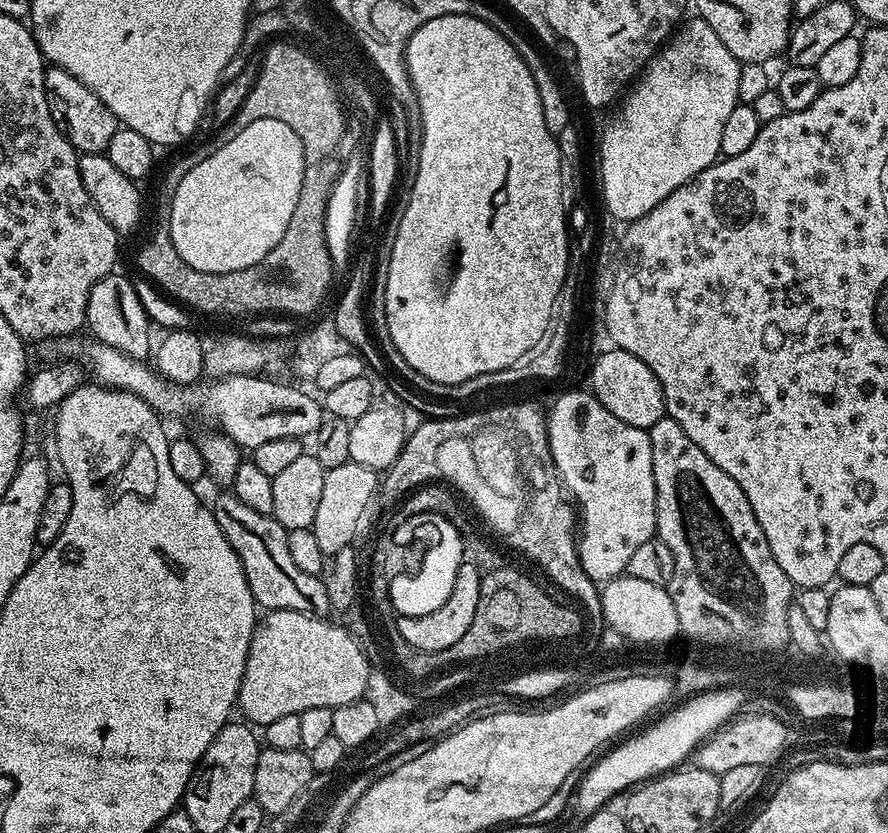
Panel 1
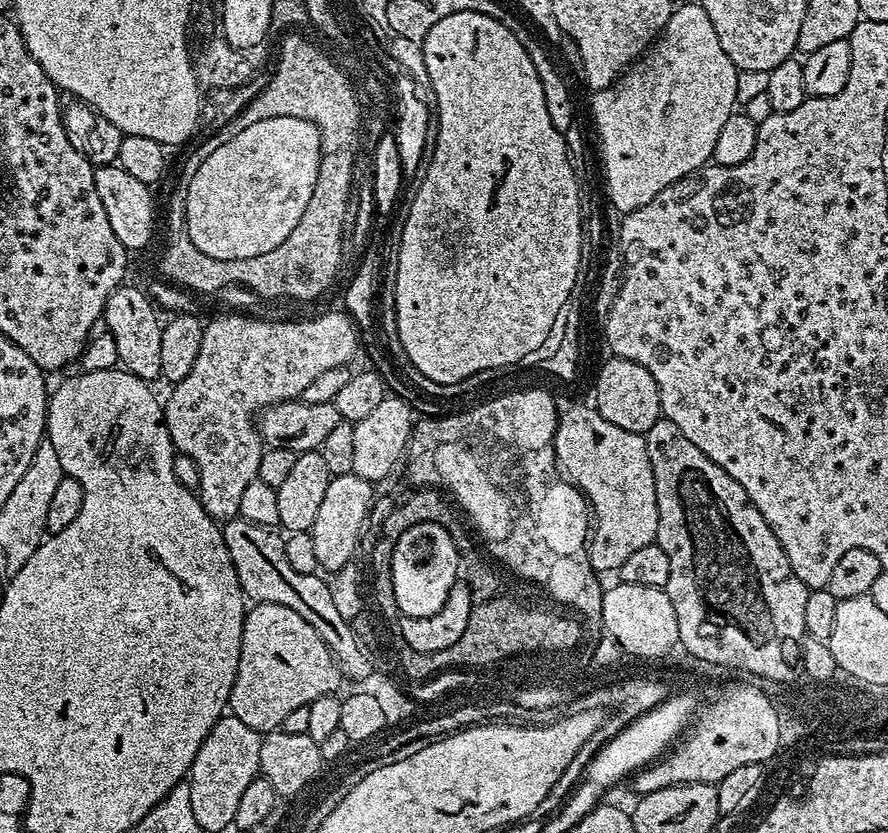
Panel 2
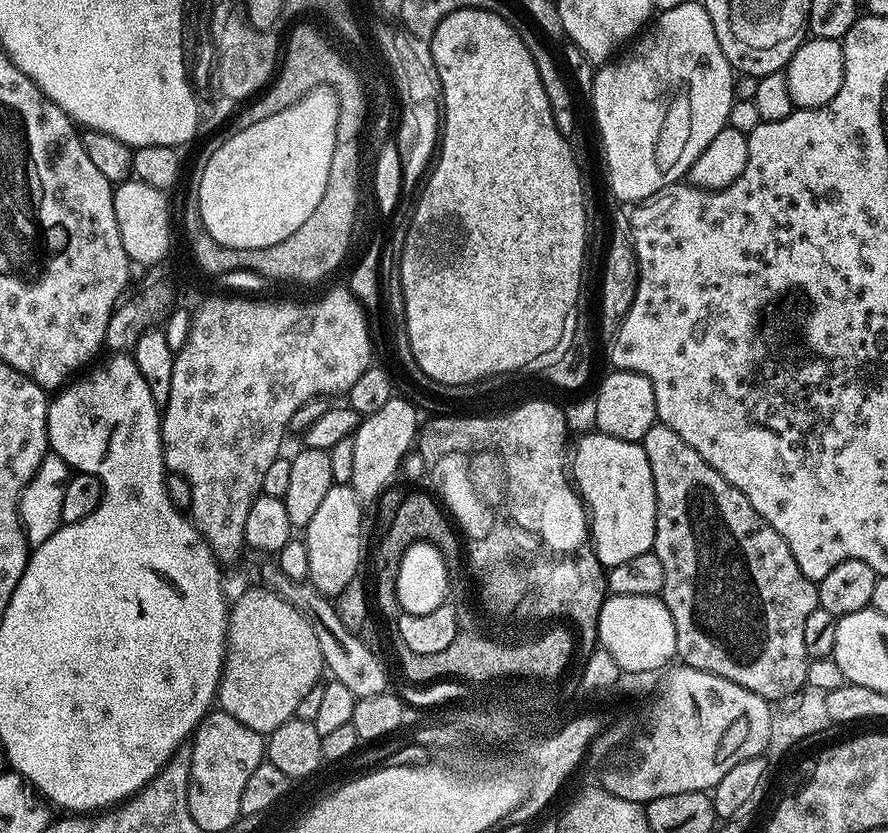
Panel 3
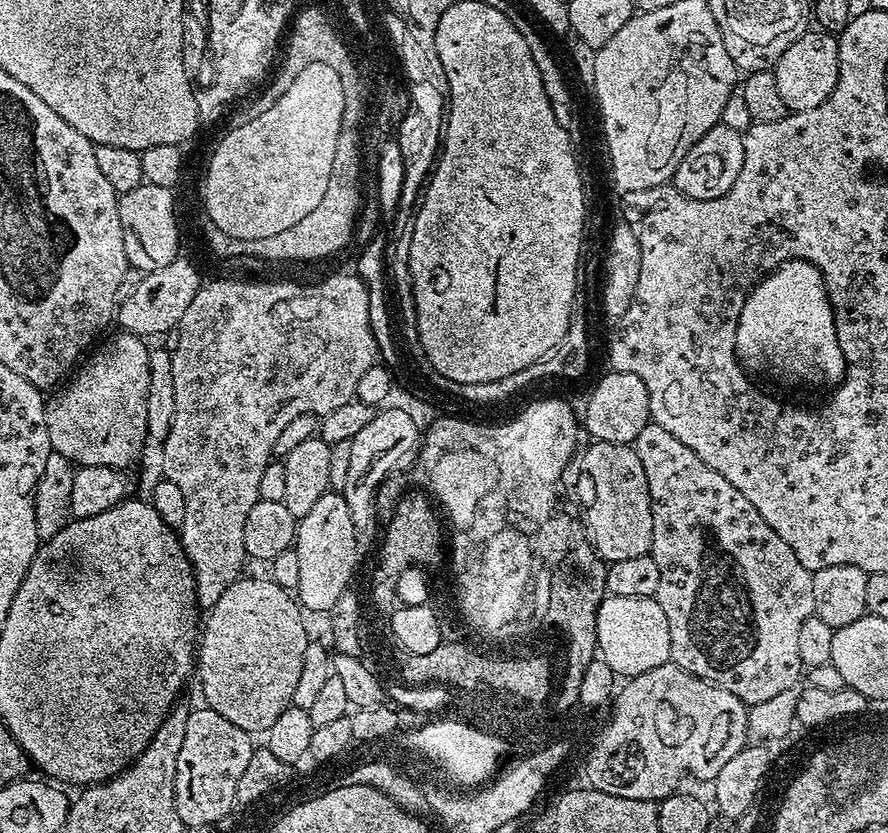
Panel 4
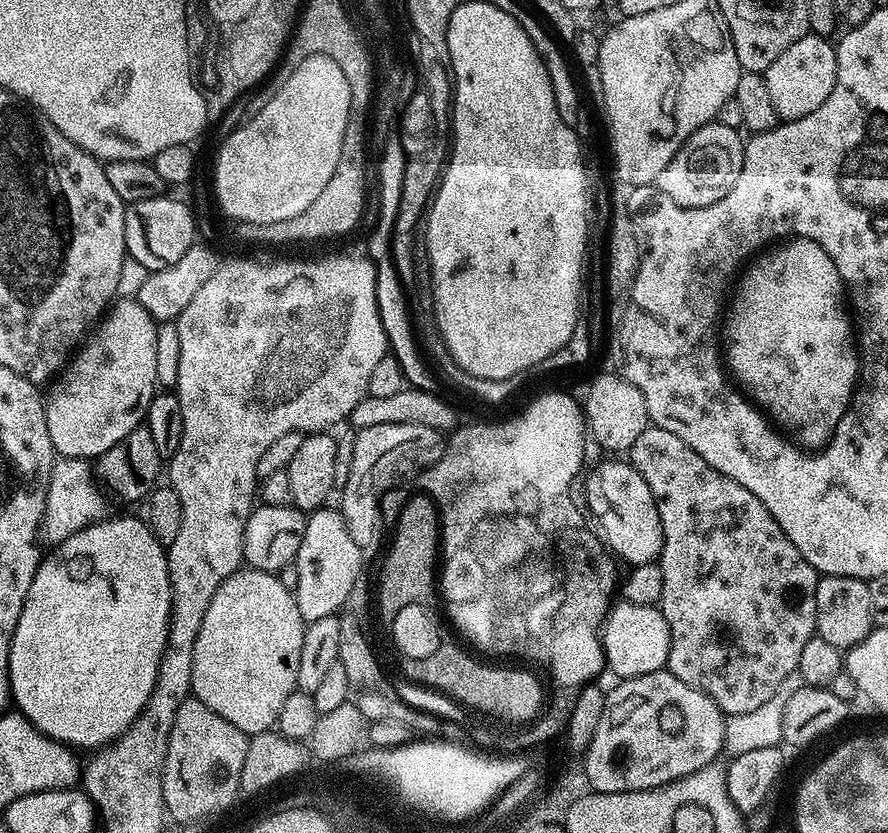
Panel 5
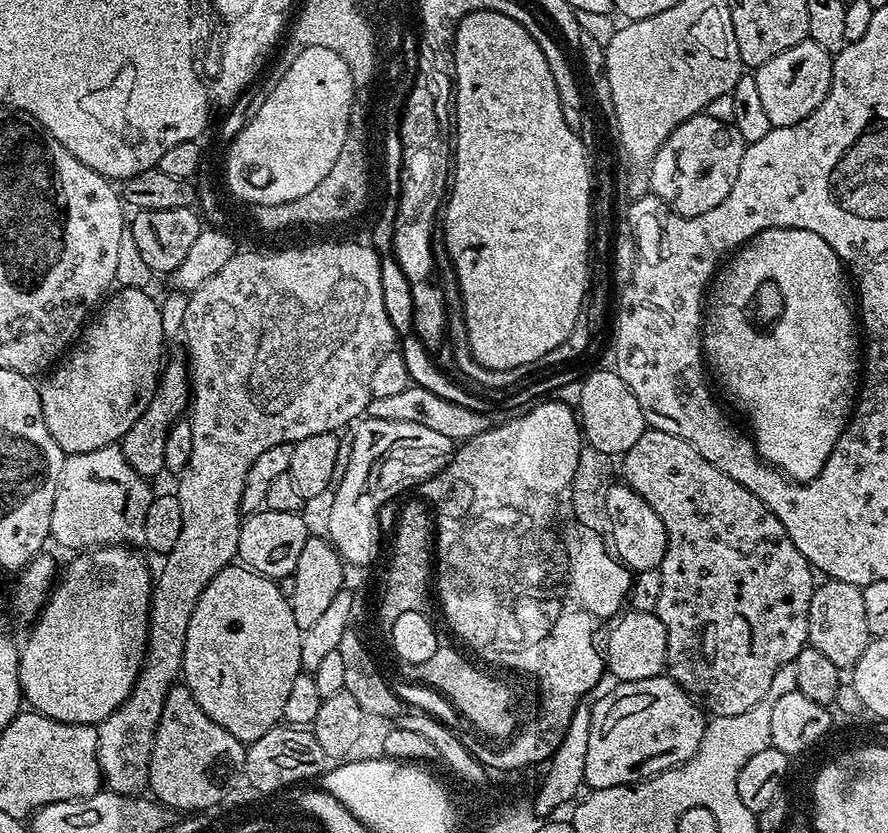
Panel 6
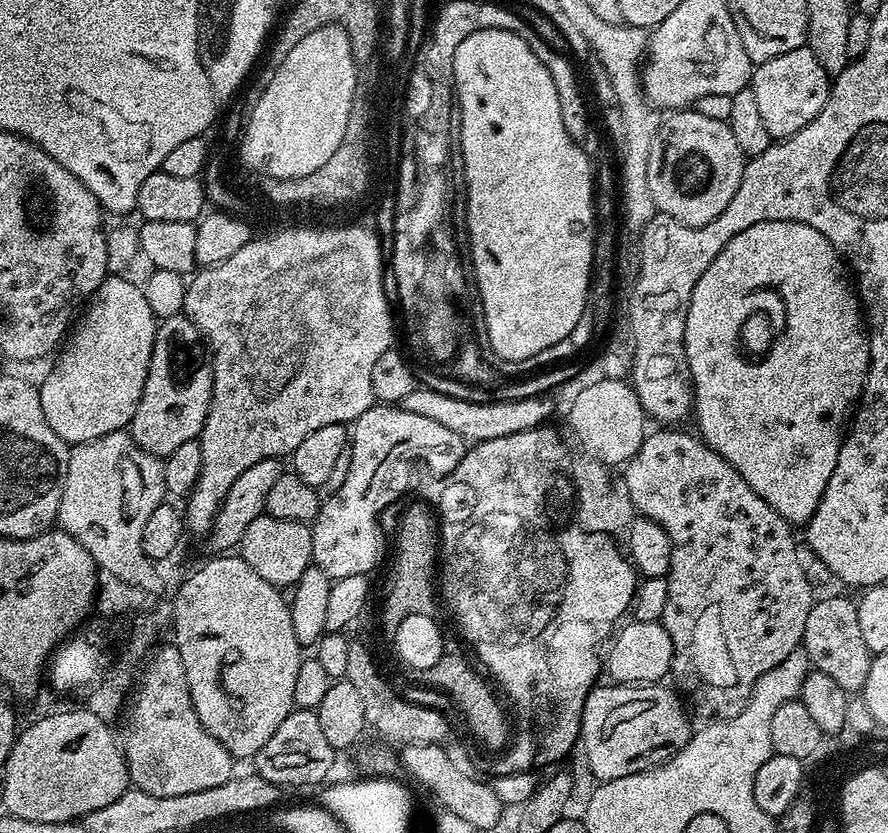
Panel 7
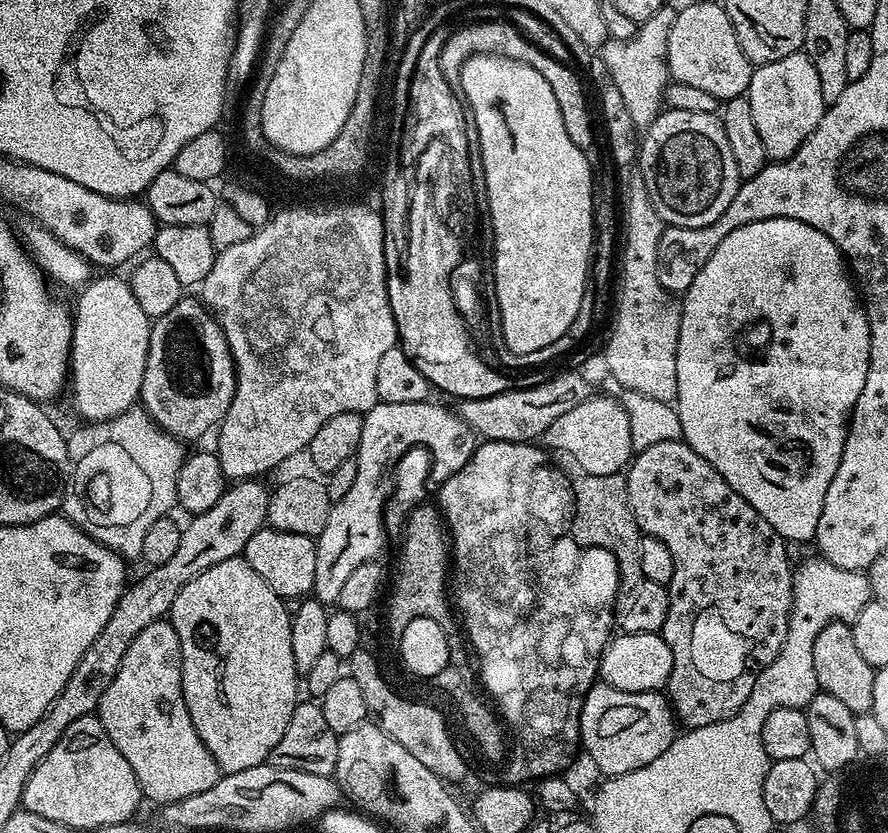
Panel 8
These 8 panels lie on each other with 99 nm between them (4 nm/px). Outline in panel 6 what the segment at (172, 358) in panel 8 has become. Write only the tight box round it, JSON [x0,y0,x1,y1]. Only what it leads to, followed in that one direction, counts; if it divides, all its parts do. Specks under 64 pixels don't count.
[122,355,190,478]

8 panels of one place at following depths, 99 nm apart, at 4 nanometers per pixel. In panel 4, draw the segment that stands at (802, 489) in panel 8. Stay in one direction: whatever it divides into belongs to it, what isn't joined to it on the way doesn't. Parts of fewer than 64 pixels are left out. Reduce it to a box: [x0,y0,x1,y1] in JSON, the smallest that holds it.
[736,260,846,384]

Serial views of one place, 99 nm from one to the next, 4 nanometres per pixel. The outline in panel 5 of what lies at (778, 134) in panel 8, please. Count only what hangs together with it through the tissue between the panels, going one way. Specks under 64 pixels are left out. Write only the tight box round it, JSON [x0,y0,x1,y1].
[762,34,836,121]

